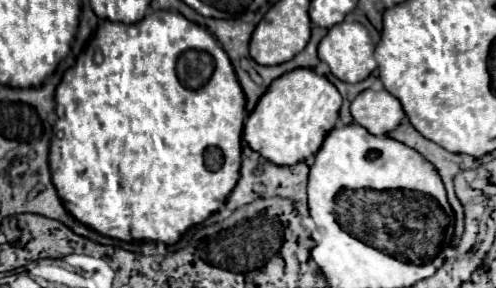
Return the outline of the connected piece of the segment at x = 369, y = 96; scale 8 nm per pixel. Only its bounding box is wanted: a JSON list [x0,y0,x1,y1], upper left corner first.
[351,89,405,135]

